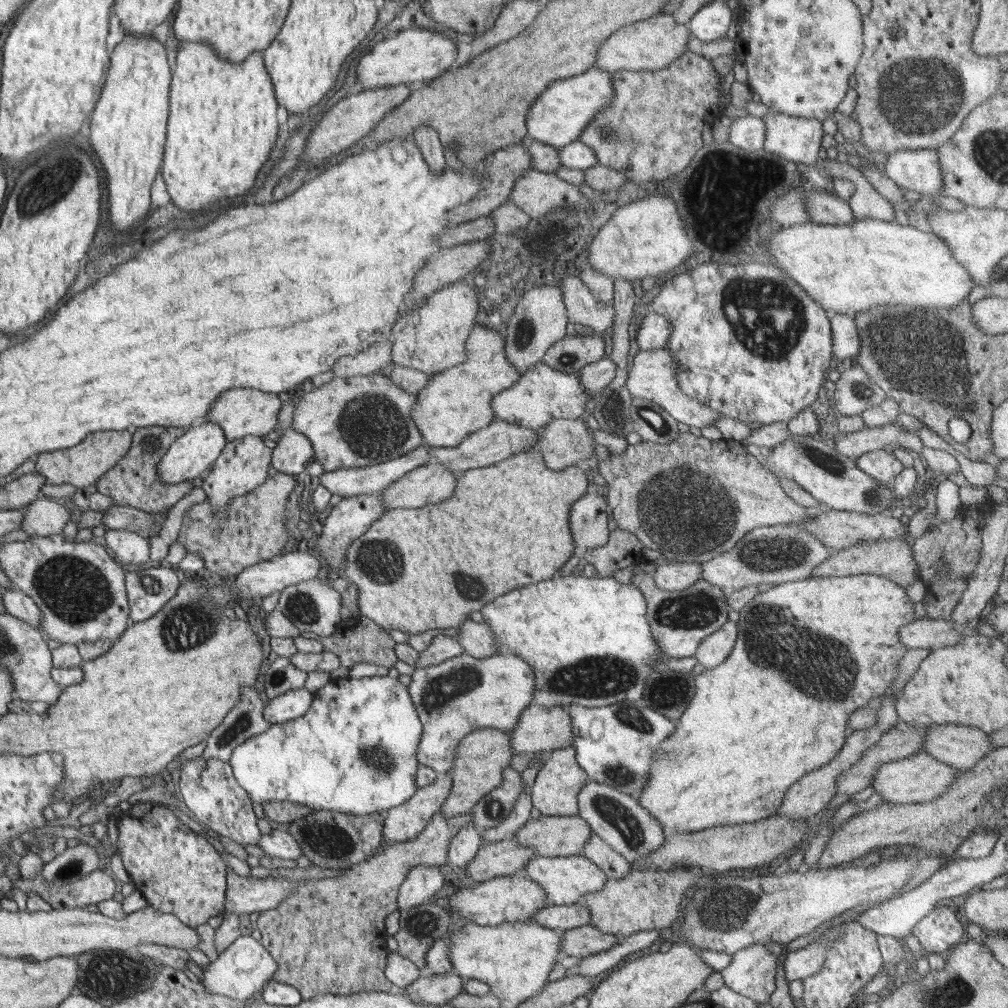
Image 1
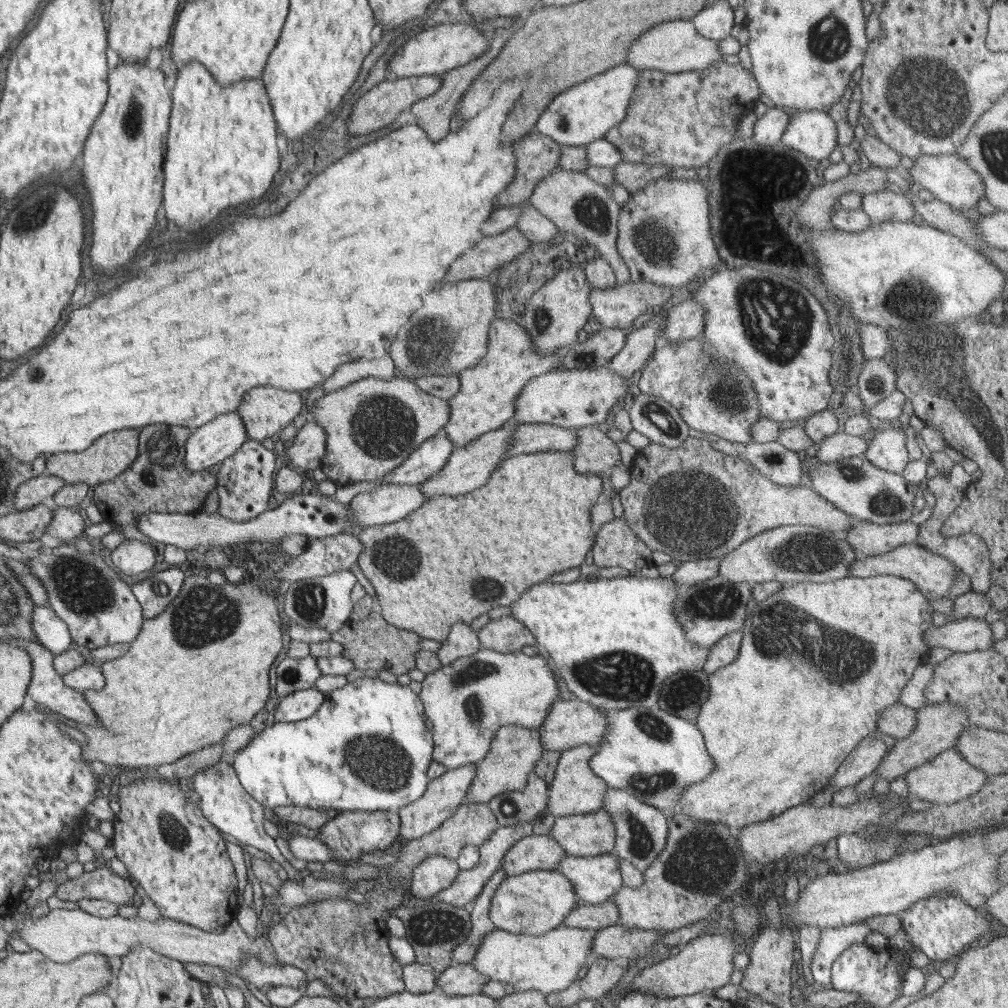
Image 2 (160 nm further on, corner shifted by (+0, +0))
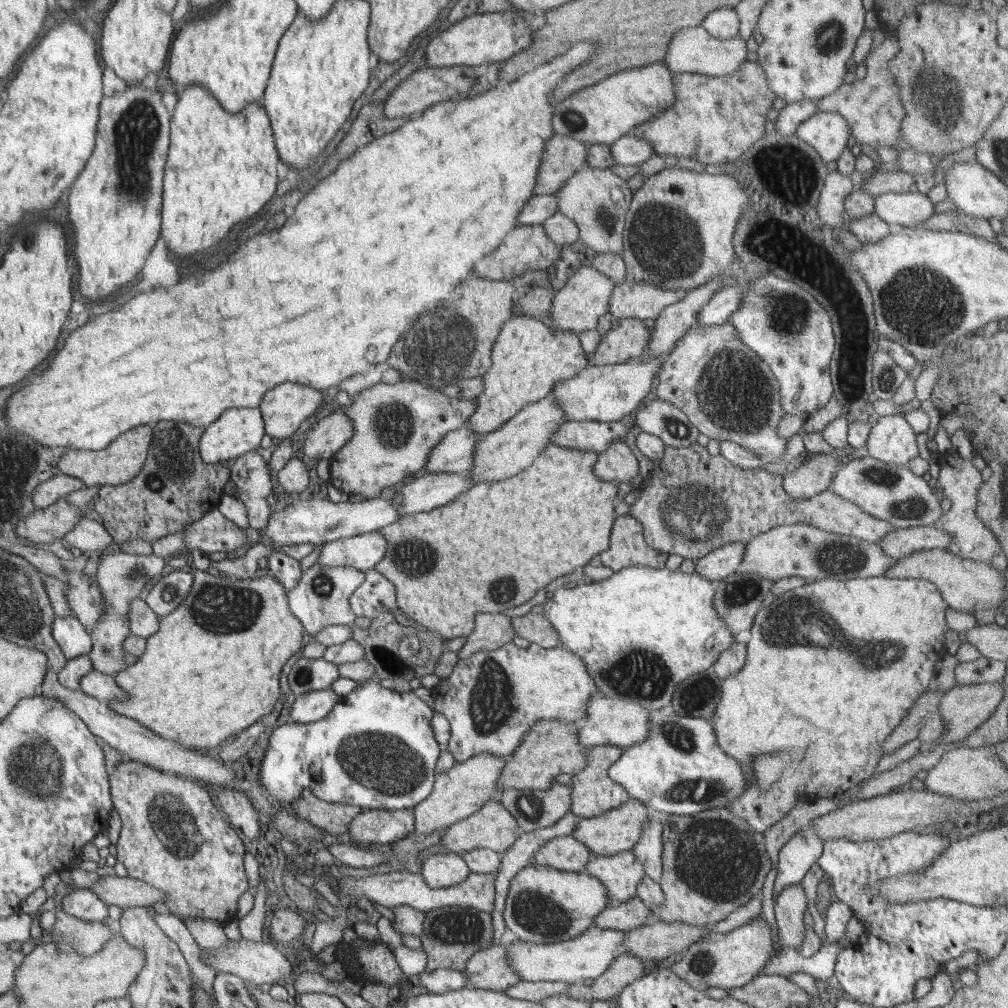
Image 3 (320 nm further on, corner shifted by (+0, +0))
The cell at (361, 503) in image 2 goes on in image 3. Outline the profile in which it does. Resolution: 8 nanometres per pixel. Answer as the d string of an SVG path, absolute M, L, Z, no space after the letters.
M468 472L426 473L399 488L390 500L402 515L425 513L456 500L474 485Z

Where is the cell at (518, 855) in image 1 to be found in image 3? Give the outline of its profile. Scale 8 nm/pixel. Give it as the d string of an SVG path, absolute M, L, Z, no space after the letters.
M572 835L552 838L538 853L534 862L537 865L554 867L561 871L585 871L586 863L595 855Z

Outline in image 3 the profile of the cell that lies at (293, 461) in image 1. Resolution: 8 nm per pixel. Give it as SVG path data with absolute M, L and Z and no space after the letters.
M336 409L305 430L304 454L310 458L331 460L334 453L354 436L354 431L353 420L344 411Z

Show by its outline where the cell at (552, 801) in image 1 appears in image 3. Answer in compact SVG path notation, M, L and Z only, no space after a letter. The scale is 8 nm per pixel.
M600 745L590 747L587 754L587 766L574 772L574 783L568 785L571 788L571 812L578 818L590 818L604 814L607 810L618 808L624 804L630 796L629 792L619 785L607 774L607 770L612 766L623 753L621 747L614 745Z

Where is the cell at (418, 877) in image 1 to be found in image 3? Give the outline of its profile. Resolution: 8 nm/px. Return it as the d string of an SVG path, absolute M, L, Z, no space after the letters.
M458 853L435 854L423 860L423 879L428 887L446 888L464 882L471 873Z

